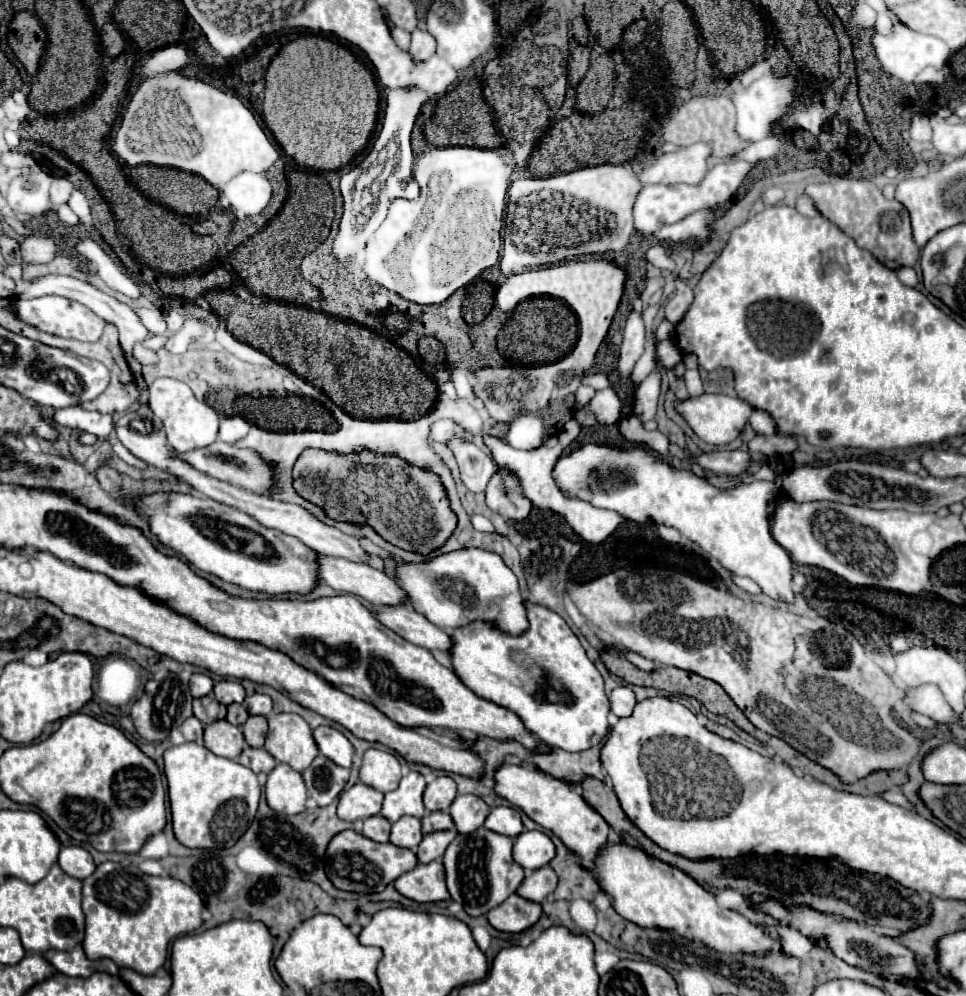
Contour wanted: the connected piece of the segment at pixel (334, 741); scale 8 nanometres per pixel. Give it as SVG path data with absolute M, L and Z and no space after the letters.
M318 726L314 730L314 740L318 744L318 750L324 756L328 756L332 762L336 762L342 768L350 768L354 746L348 742L348 738L340 730L332 726Z

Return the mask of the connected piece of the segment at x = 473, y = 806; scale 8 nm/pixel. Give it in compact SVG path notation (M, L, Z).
M474 794L458 796L450 806L450 816L460 834L478 830L484 824L488 814L490 814L490 806Z

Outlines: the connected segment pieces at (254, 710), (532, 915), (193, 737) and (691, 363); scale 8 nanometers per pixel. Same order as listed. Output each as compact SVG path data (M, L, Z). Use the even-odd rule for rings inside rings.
M252 694L252 696L246 696L244 700L244 706L250 714L262 714L262 716L268 716L272 712L272 700L270 696L266 694Z
M514 894L508 900L504 900L498 908L492 908L488 912L488 922L500 932L518 934L534 926L540 914L542 914L540 904Z
M192 716L192 718L188 718L188 720L182 722L180 732L184 734L186 740L190 740L190 742L200 742L200 740L202 740L202 732L204 732L204 724L202 724L198 718Z
M692 354L684 356L684 366L686 366L686 376L684 376L684 382L686 382L686 388L688 388L688 394L690 396L702 396L704 394L704 388L702 388L702 380L698 376L698 366L696 366L696 358Z

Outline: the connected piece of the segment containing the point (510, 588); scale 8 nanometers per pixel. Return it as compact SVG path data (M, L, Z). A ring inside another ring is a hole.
M464 548L438 556L426 564L398 566L396 576L398 584L408 594L408 604L446 632L462 628L474 620L488 622L494 628L514 636L526 632L526 628L530 626L518 580L514 572L504 564L504 560L494 552L486 552L480 548Z

